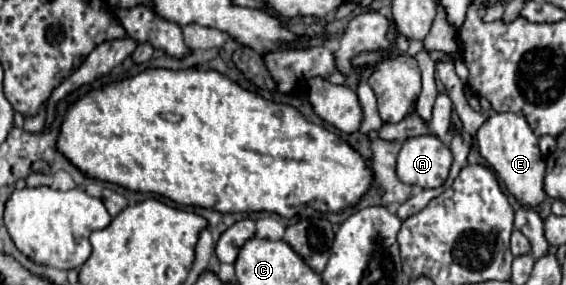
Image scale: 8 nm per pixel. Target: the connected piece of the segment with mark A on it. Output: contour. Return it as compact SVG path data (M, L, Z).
M436 135L406 139L398 153L398 179L422 189L440 187L450 171L452 153Z

